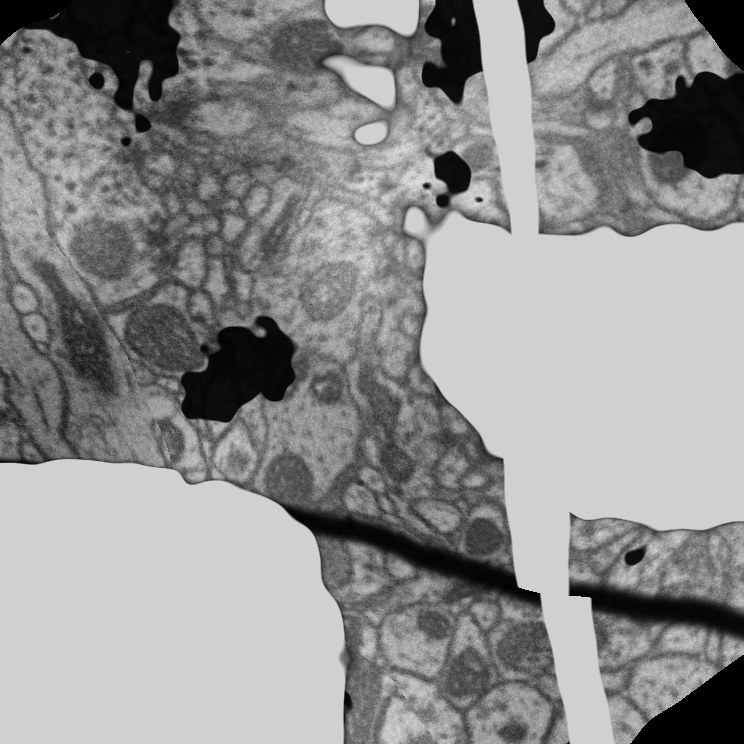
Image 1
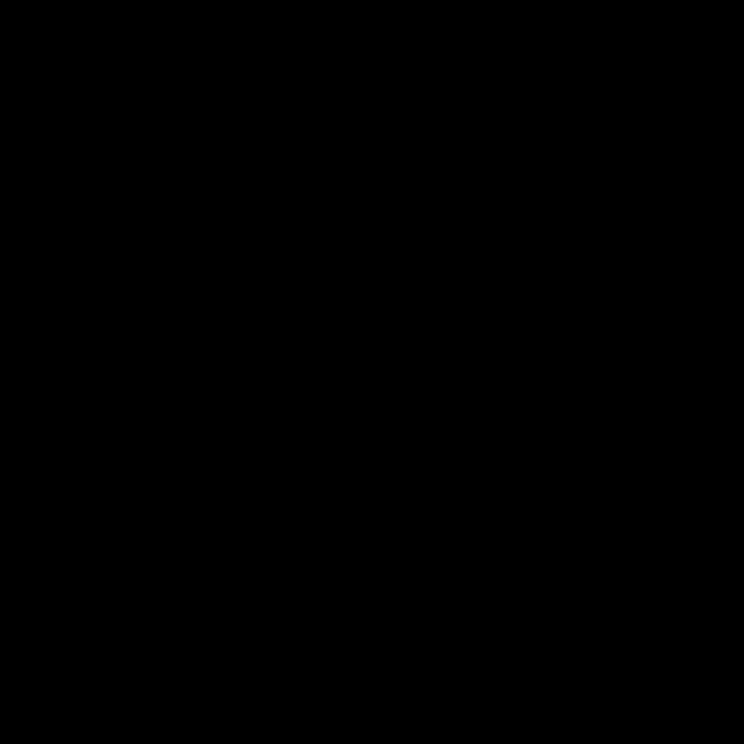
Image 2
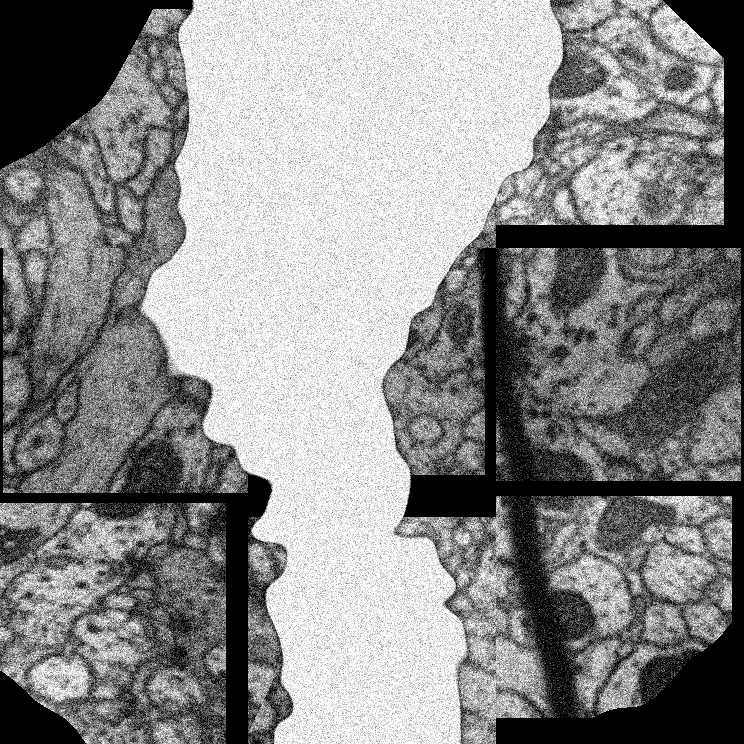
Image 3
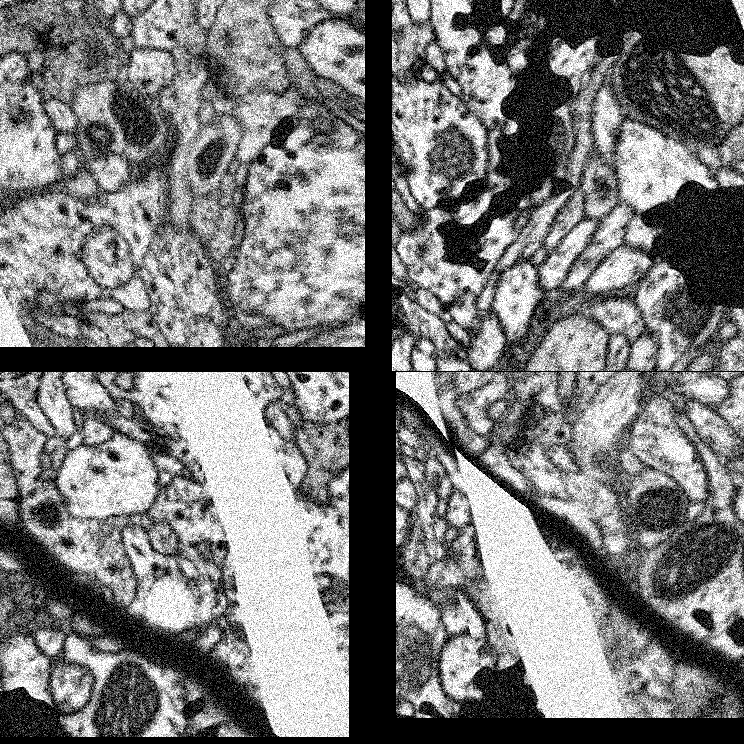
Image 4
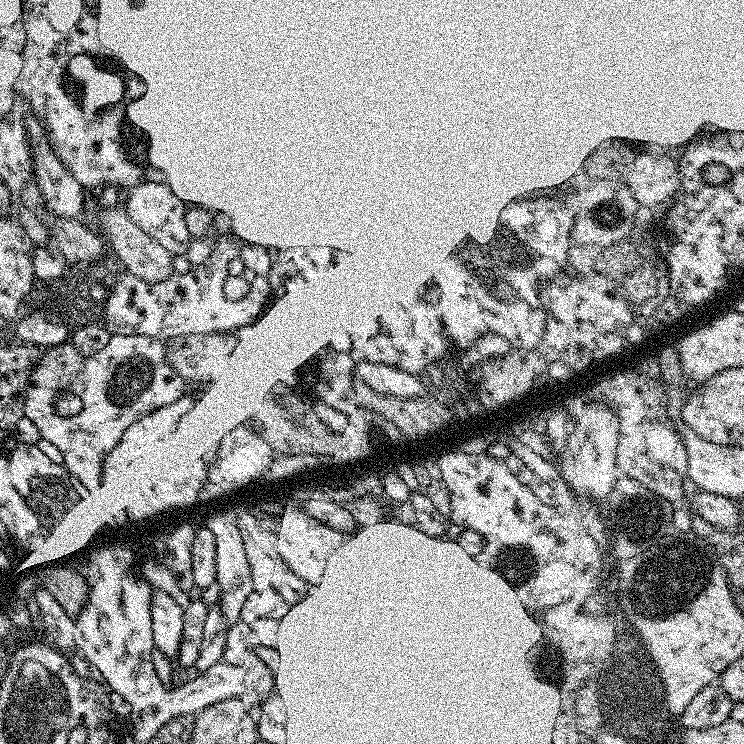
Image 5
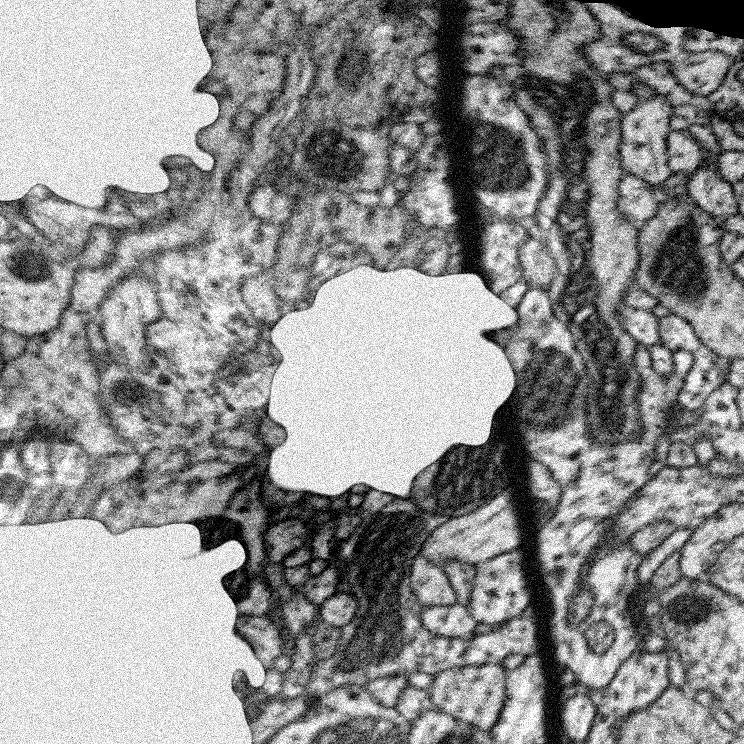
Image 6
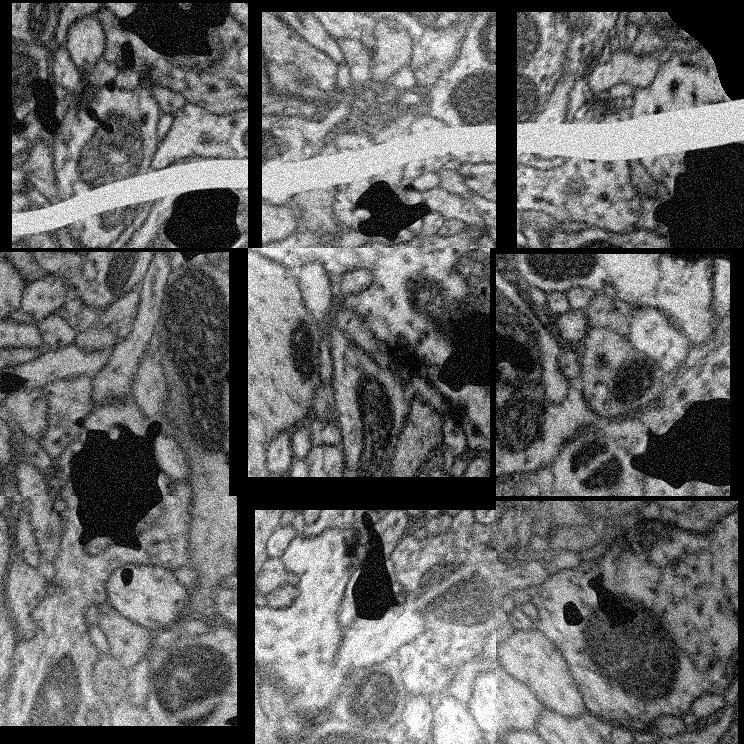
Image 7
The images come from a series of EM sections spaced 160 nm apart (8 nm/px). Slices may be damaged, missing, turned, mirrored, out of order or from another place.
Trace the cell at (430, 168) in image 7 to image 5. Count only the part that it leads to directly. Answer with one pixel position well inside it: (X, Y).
(159, 210)

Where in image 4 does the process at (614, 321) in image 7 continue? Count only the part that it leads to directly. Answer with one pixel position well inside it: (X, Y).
(73, 53)

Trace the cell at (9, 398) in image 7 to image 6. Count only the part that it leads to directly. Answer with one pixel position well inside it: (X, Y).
(452, 621)

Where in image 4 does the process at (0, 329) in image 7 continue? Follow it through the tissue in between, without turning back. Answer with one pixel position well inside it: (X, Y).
(576, 239)

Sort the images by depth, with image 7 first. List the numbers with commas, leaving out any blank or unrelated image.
7, 5, 4, 6, 3, 1

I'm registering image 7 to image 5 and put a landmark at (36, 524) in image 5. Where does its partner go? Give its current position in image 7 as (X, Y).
(92, 136)

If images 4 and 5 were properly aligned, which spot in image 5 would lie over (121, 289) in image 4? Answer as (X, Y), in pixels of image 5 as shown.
(509, 316)

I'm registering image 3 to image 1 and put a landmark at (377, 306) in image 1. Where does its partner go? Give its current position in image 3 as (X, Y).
(441, 432)

